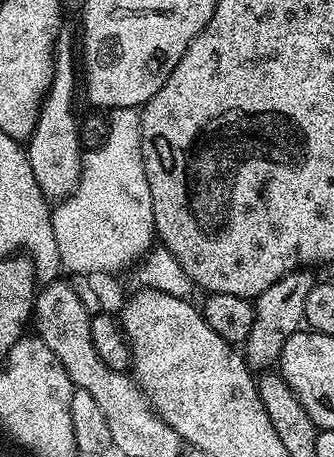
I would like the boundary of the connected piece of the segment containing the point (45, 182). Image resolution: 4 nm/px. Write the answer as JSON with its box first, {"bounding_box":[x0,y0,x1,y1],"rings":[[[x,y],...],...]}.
{"bounding_box":[26,29,82,201],"rings":[[[68,29],[61,30],[60,36],[56,38],[56,50],[52,56],[52,84],[48,87],[48,93],[44,102],[40,104],[40,116],[36,118],[34,133],[26,140],[26,150],[30,169],[34,171],[34,181],[38,183],[38,189],[49,201],[59,201],[78,185],[82,170],[82,150],[80,151],[80,131],[76,128],[76,115],[72,112],[72,98],[78,91],[78,67],[72,64],[72,35]]]}

